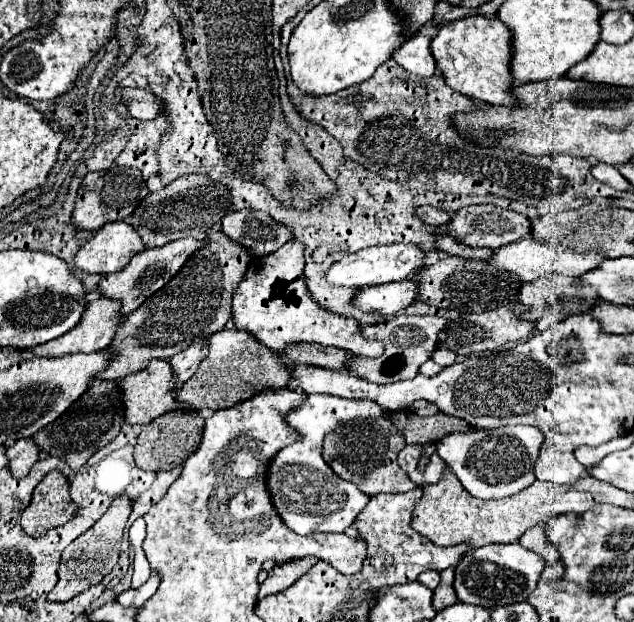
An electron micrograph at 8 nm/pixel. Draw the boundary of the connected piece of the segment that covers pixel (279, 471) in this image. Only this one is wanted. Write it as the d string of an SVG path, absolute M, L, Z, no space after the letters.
M308 394L308 398L286 414L286 424L298 434L294 444L278 450L270 460L270 468L266 472L266 488L270 492L272 504L282 518L282 522L296 534L312 534L312 532L346 532L368 504L368 496L358 490L352 482L336 476L330 466L326 466L322 458L322 440L334 430L340 422L348 422L352 418L362 416L380 416L382 408L374 406L374 402L366 400L346 400L334 398L328 394Z

